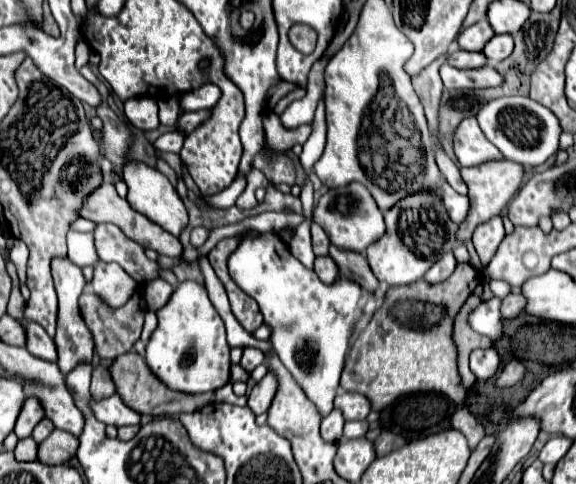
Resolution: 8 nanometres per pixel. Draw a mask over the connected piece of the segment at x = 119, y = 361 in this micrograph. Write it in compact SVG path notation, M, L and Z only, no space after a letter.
M129 351L121 357L117 357L111 365L111 379L115 383L117 395L123 397L123 403L127 407L131 407L137 413L145 413L145 415L177 415L177 413L193 413L205 405L209 405L211 401L215 401L213 393L203 393L203 395L183 395L177 391L171 391L167 385L163 385L147 367L147 363L143 363L143 357L137 355L135 351Z

